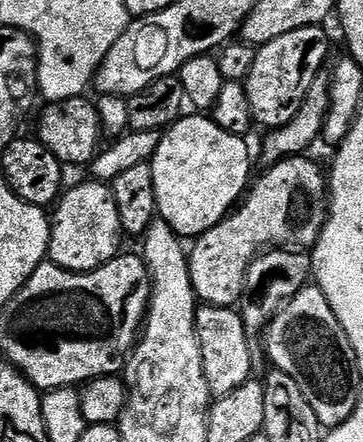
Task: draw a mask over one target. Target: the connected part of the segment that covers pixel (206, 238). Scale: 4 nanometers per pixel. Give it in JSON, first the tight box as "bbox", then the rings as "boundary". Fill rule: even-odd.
{"bbox":[188,154,328,308],"boundary":[[[299,154],[296,156],[289,156],[286,160],[281,160],[278,164],[271,164],[265,170],[266,176],[262,176],[253,181],[252,187],[245,193],[244,199],[233,209],[231,215],[223,218],[219,224],[212,226],[212,230],[208,230],[203,236],[197,237],[193,241],[192,247],[188,252],[188,259],[190,261],[190,277],[192,278],[192,286],[194,287],[194,294],[198,297],[203,305],[212,308],[234,308],[241,305],[242,297],[246,291],[246,275],[252,266],[255,258],[262,255],[263,252],[272,248],[289,248],[291,250],[310,250],[313,249],[314,243],[320,238],[320,234],[326,225],[326,218],[328,215],[328,176],[314,160],[309,160],[309,155]]]}

